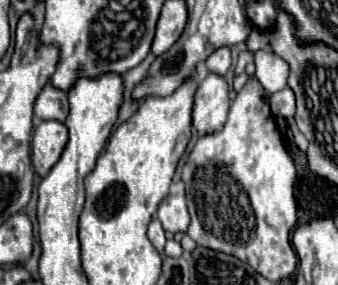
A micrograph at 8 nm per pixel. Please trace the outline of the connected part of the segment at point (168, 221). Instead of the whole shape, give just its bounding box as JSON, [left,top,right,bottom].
[157,195,189,233]

